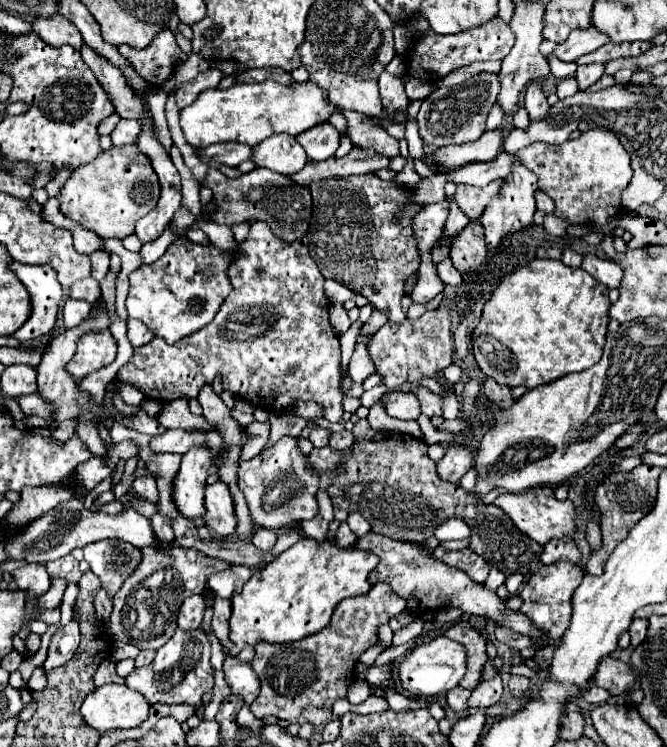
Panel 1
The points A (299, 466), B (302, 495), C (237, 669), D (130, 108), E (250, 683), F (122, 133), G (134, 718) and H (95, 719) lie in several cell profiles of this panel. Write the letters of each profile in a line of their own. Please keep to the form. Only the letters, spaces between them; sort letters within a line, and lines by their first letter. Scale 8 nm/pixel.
A B
C E
D
F
G H

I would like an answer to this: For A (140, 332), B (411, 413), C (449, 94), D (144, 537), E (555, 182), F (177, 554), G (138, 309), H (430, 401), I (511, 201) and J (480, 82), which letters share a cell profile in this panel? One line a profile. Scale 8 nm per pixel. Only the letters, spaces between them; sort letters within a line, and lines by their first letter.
A
B
C J
D
E
F
G
H
I

